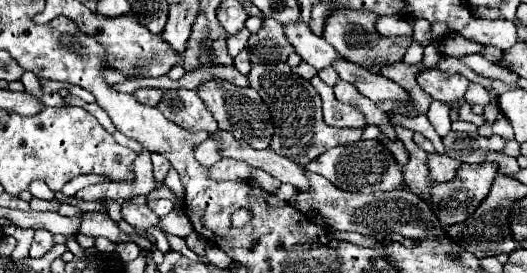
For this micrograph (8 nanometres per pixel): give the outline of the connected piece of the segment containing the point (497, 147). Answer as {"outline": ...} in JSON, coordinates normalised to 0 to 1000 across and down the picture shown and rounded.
{"outline":[[[854,484],[839,520],[854,579],[899,608],[915,608],[922,593],[926,557],[949,557],[960,527],[960,513],[953,513],[949,498],[915,505],[907,491],[892,498],[880,484]]]}

